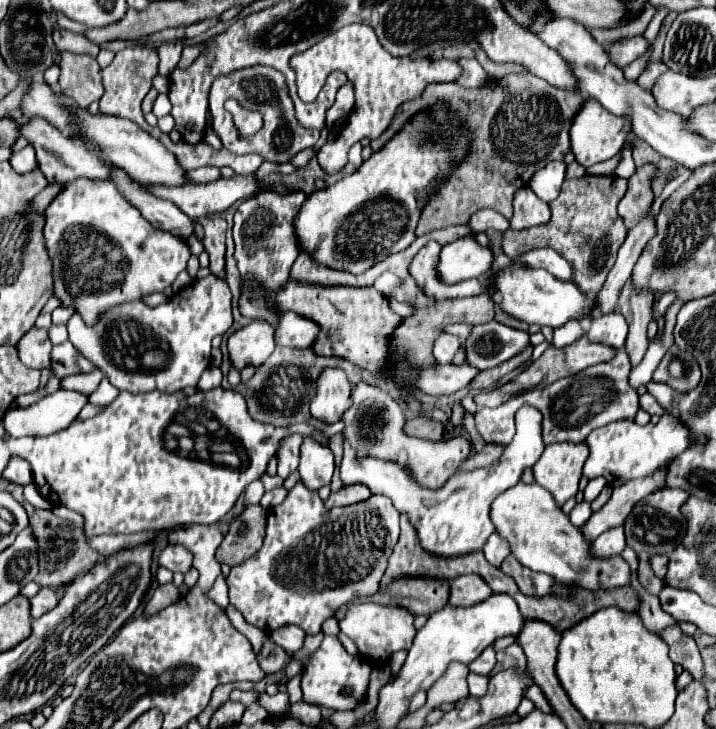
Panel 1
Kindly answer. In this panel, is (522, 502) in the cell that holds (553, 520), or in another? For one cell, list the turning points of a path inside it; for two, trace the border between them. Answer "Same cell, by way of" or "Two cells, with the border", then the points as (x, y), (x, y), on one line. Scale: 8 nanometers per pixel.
Same cell, by way of (535, 519)

